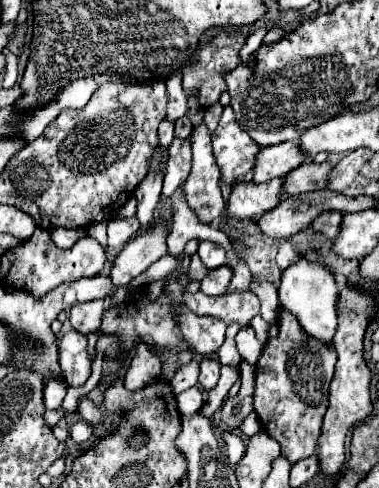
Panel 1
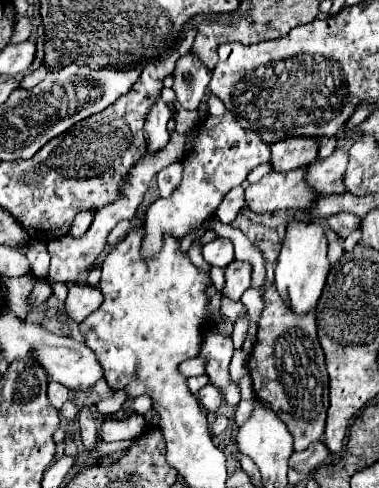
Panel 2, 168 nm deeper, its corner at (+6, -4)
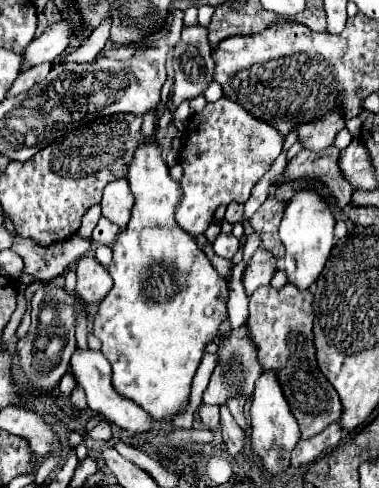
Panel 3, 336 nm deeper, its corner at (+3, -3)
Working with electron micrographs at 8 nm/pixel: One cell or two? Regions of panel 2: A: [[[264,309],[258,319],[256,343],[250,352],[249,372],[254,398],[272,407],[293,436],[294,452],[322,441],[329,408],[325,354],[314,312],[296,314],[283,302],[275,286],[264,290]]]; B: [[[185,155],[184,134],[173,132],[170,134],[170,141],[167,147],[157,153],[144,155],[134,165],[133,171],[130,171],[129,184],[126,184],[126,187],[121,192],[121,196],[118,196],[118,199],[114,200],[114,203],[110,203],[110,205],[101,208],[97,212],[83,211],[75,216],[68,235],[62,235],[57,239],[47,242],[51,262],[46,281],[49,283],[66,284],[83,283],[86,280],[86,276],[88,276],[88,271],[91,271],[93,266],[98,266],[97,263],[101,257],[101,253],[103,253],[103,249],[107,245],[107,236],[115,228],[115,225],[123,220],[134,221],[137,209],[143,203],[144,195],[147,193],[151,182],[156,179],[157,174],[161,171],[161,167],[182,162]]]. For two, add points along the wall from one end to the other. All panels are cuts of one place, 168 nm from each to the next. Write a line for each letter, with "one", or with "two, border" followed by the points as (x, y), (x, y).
A: one
B: two, border (95, 212), (87, 230), (81, 236), (73, 237), (70, 234), (68, 235)

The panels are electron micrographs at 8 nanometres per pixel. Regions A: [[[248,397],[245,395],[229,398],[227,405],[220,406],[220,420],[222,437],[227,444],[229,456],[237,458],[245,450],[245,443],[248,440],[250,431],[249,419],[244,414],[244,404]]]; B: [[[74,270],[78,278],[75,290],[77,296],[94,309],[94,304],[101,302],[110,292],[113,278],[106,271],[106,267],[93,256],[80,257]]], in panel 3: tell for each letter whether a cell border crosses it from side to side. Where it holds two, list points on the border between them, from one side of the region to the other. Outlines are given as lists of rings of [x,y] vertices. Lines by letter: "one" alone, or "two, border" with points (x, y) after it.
A: two, border (227, 405), (226, 407), (233, 419), (247, 434)
B: one

